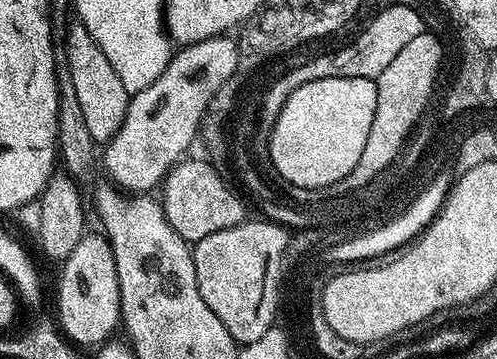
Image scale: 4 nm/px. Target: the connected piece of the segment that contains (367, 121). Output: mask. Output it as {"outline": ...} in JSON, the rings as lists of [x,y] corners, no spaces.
{"outline":[[[336,76],[335,78],[323,78],[315,82],[307,82],[295,90],[293,94],[287,98],[286,104],[282,108],[282,112],[277,116],[277,121],[273,126],[272,132],[268,138],[268,155],[267,160],[273,163],[272,171],[278,176],[287,178],[287,182],[293,182],[295,186],[326,188],[331,183],[339,182],[345,175],[351,174],[351,170],[355,170],[355,166],[359,162],[359,154],[363,154],[363,146],[367,146],[367,134],[371,134],[371,122],[375,118],[375,110],[377,109],[377,82],[376,79],[367,76]]]}

